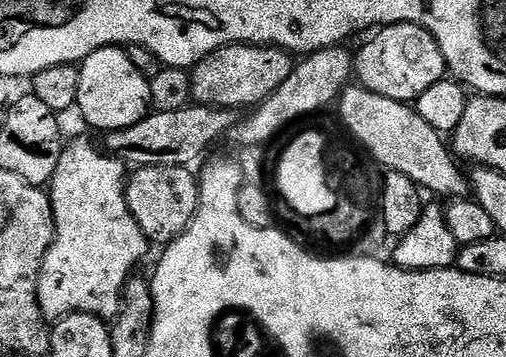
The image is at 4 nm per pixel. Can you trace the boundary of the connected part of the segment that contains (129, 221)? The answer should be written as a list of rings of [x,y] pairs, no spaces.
[[[76,139],[73,143],[71,140],[62,157],[58,157],[58,169],[54,169],[50,194],[56,232],[38,277],[38,301],[44,318],[49,321],[63,319],[75,311],[85,311],[105,321],[115,320],[124,297],[124,286],[133,278],[135,271],[132,270],[143,264],[150,250],[150,241],[142,233],[126,199],[125,160],[105,153],[97,144],[96,147],[88,139]]]

